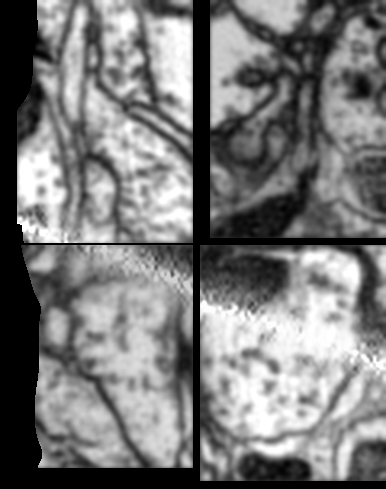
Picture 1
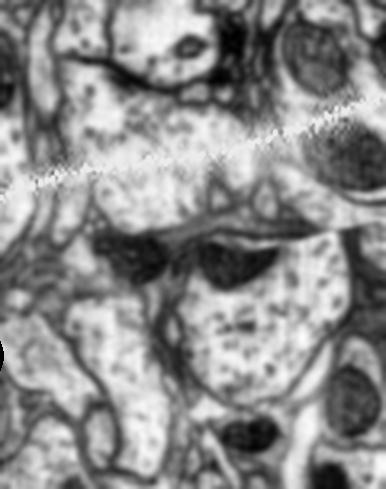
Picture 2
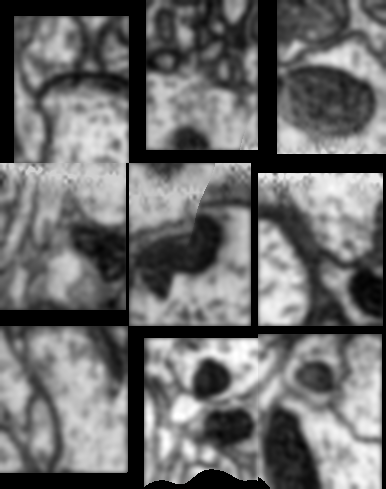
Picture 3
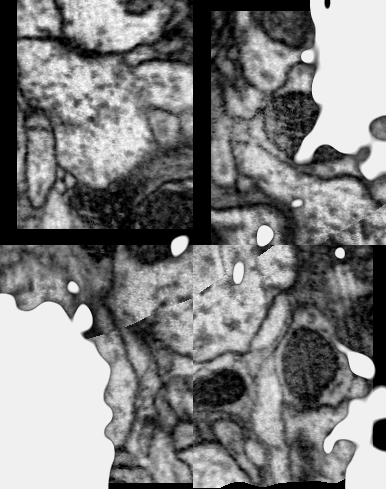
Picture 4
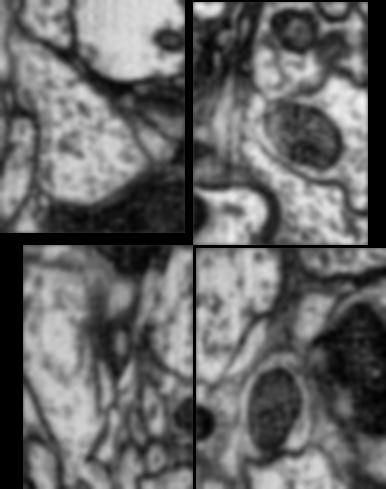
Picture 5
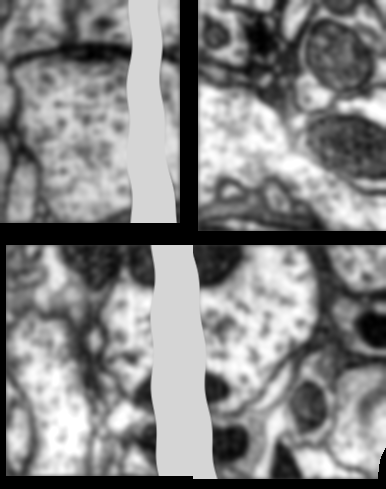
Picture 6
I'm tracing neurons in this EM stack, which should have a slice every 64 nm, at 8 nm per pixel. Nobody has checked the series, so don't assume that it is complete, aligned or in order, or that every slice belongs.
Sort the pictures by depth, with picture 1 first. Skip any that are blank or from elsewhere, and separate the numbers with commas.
1, 5, 4, 2, 6, 3

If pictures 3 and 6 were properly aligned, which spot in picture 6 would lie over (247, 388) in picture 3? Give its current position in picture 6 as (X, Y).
(244, 406)

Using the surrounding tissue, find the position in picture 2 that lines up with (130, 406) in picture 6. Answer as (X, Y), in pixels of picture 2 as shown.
(207, 405)

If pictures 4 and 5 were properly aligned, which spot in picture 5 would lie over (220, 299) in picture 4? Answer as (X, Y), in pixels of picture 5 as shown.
(203, 320)

